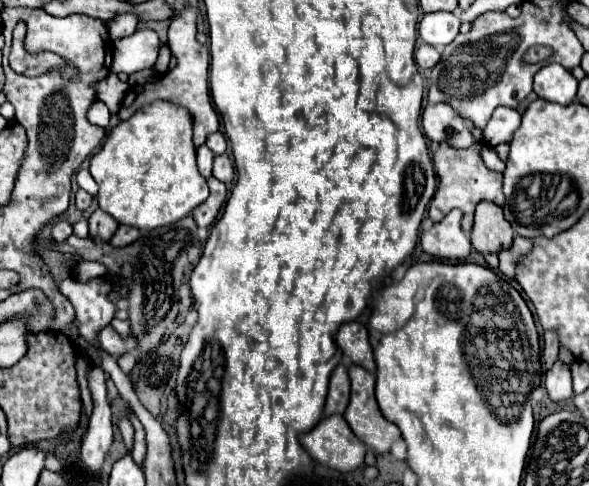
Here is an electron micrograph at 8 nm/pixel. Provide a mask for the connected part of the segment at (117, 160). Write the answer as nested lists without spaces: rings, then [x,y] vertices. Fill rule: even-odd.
[[[156,101],[144,105],[128,121],[116,125],[104,139],[104,147],[90,159],[90,173],[98,183],[100,209],[112,215],[120,225],[132,225],[142,231],[152,231],[172,225],[190,215],[208,197],[206,179],[196,169],[196,147],[192,143],[192,117],[178,105]]]

